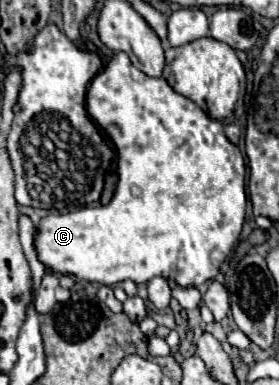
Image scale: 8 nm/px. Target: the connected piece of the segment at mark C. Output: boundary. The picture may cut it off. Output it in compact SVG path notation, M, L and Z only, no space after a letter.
M117 52L91 80L87 112L117 148L117 190L107 205L85 206L77 212L53 210L45 216L35 236L39 260L47 270L105 286L119 284L127 278L141 284L153 276L161 276L183 288L213 280L239 240L247 208L245 162L239 148L225 138L223 124L175 92L163 78L145 76L131 64L125 52Z

